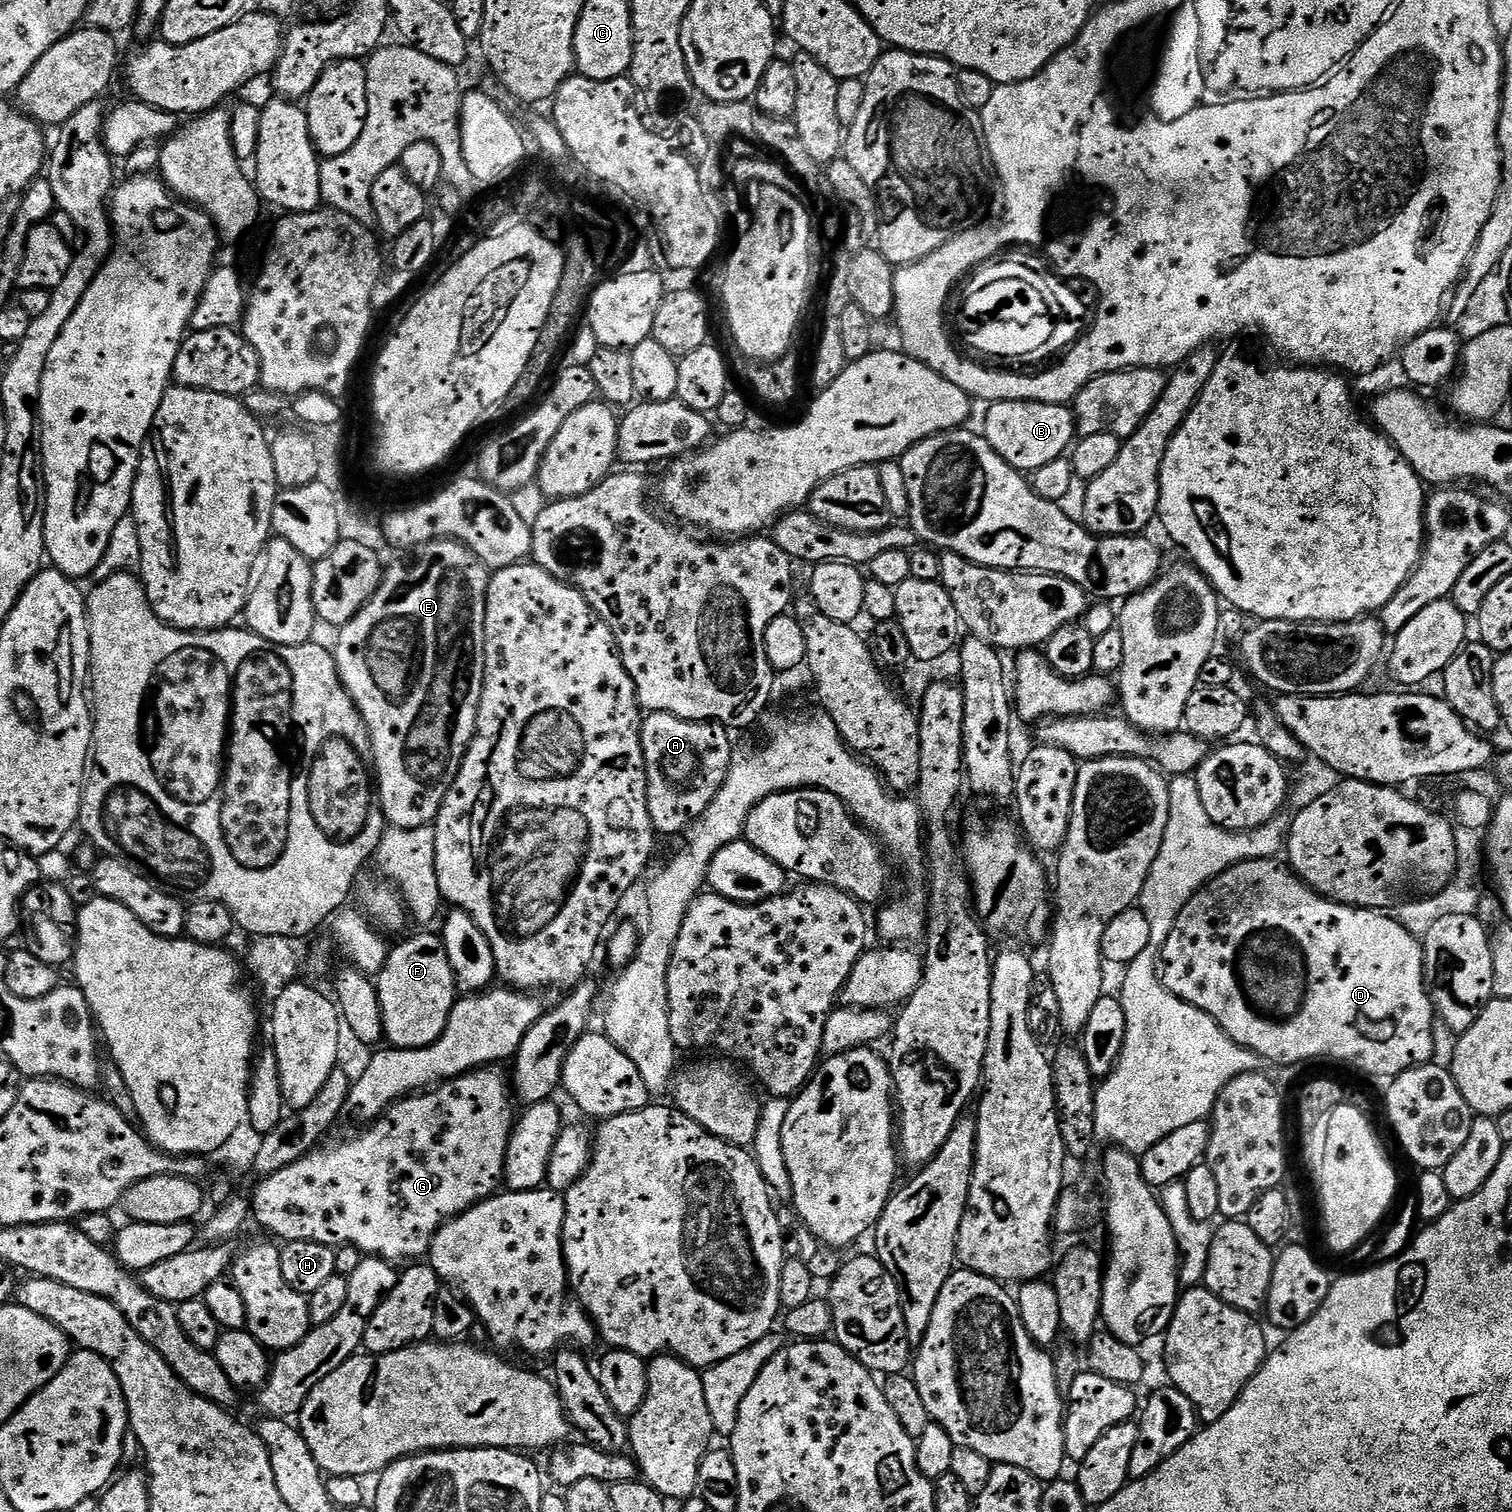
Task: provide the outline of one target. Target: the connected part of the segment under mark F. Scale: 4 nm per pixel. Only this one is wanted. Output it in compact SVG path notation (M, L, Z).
M420 932L393 947L378 975L384 1040L393 1048L424 1048L444 1033L448 1016L458 999L456 979L439 935Z

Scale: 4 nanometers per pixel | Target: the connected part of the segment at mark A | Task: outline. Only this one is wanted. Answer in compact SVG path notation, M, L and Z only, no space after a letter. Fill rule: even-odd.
M665 712L643 717L640 737L648 775L648 809L661 837L687 829L714 802L732 765L734 743L728 735L729 729L719 722L683 720Z

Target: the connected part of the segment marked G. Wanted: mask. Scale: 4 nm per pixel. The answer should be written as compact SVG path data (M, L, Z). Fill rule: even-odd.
M485 1066L476 1069L475 1072L464 1072L461 1076L455 1076L431 1090L425 1090L419 1094L405 1096L403 1100L392 1105L386 1115L371 1124L361 1127L357 1136L349 1140L340 1140L337 1144L325 1143L318 1146L313 1152L307 1152L302 1159L278 1170L274 1174L257 1179L256 1189L250 1195L250 1212L262 1227L268 1232L273 1232L281 1241L309 1240L310 1242L322 1242L333 1246L349 1244L370 1256L378 1256L381 1260L397 1262L396 1260L408 1260L404 1262L416 1262L427 1257L434 1234L442 1225L451 1220L453 1216L460 1216L467 1208L482 1203L488 1197L497 1195L504 1184L504 1163L506 1162L506 1150L512 1137L514 1127L514 1112L512 1116L512 1104L514 1105L514 1092L510 1087L507 1075L499 1072L499 1067Z

